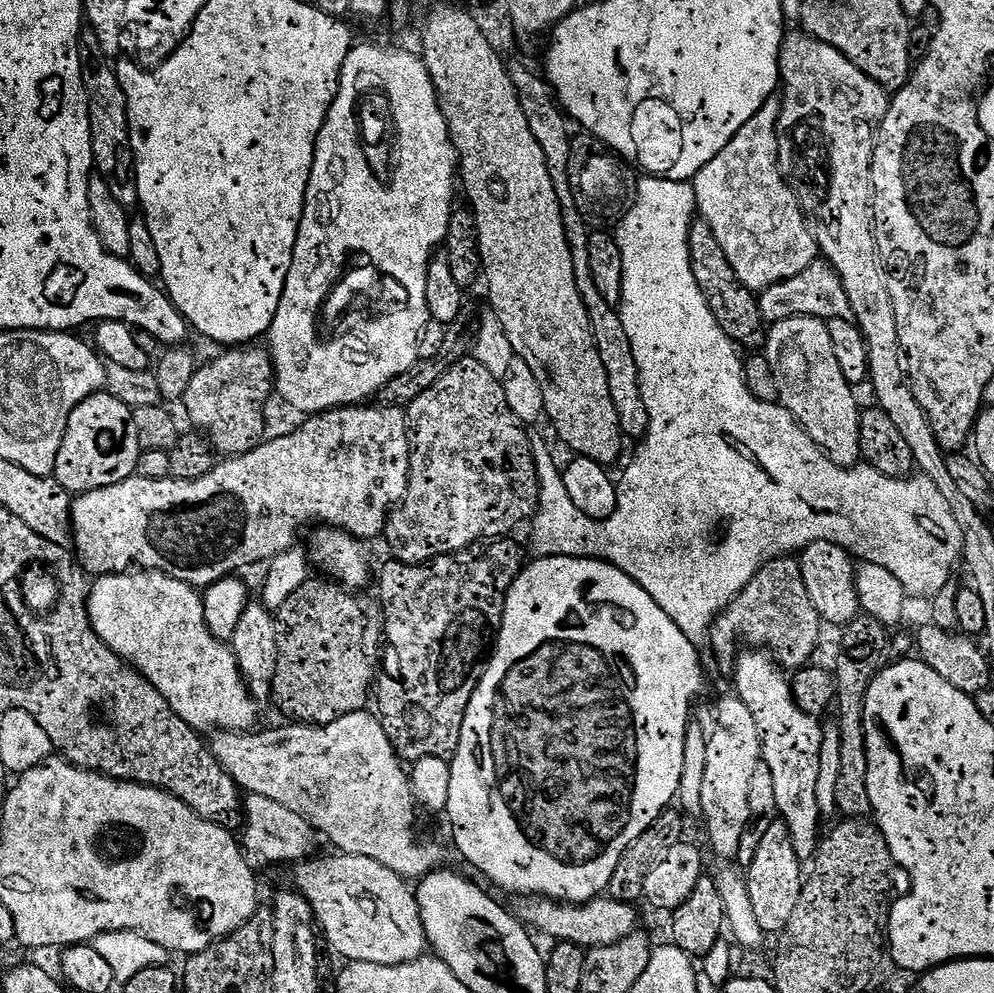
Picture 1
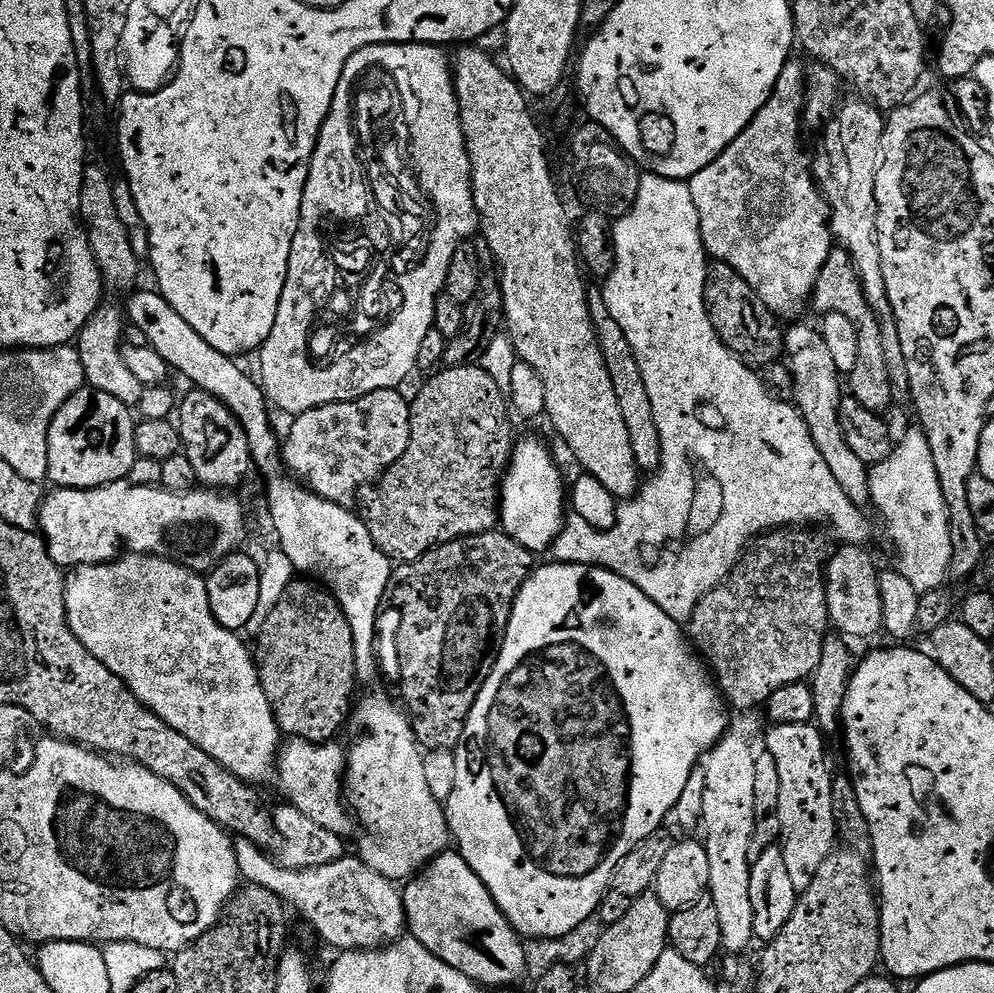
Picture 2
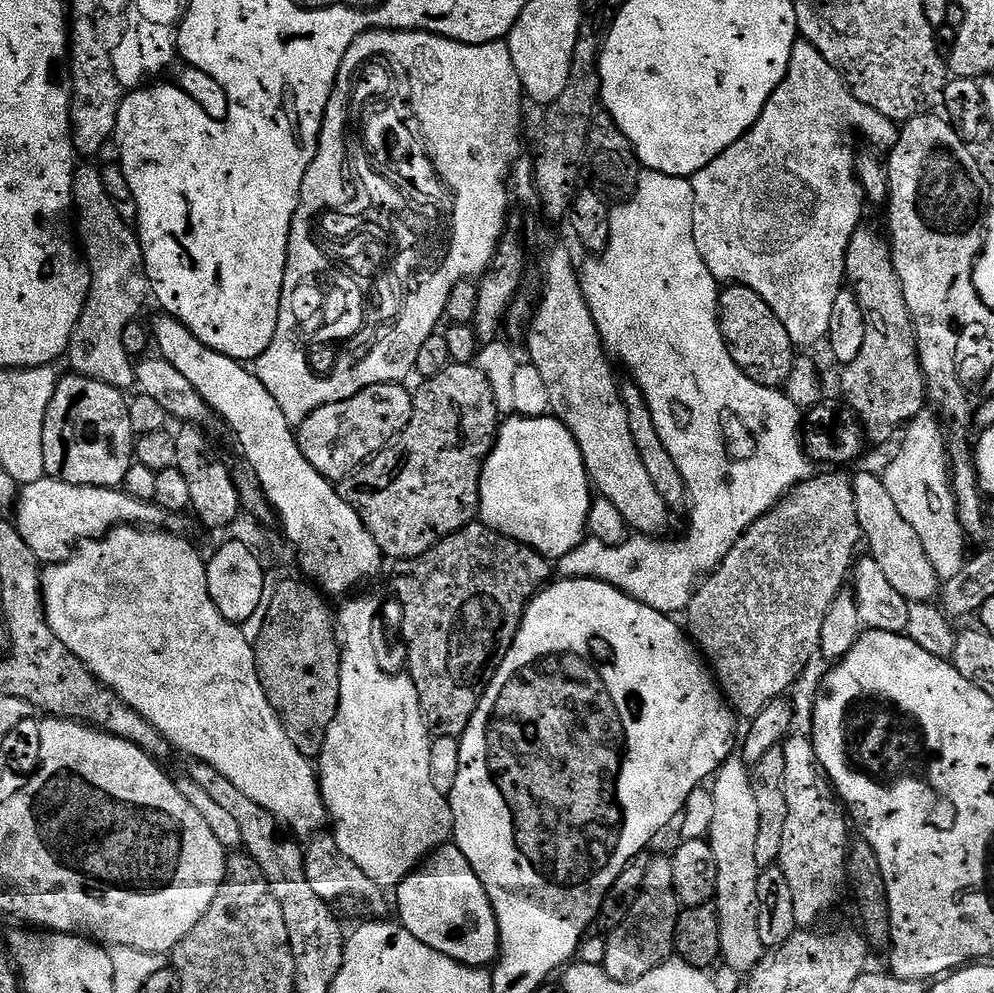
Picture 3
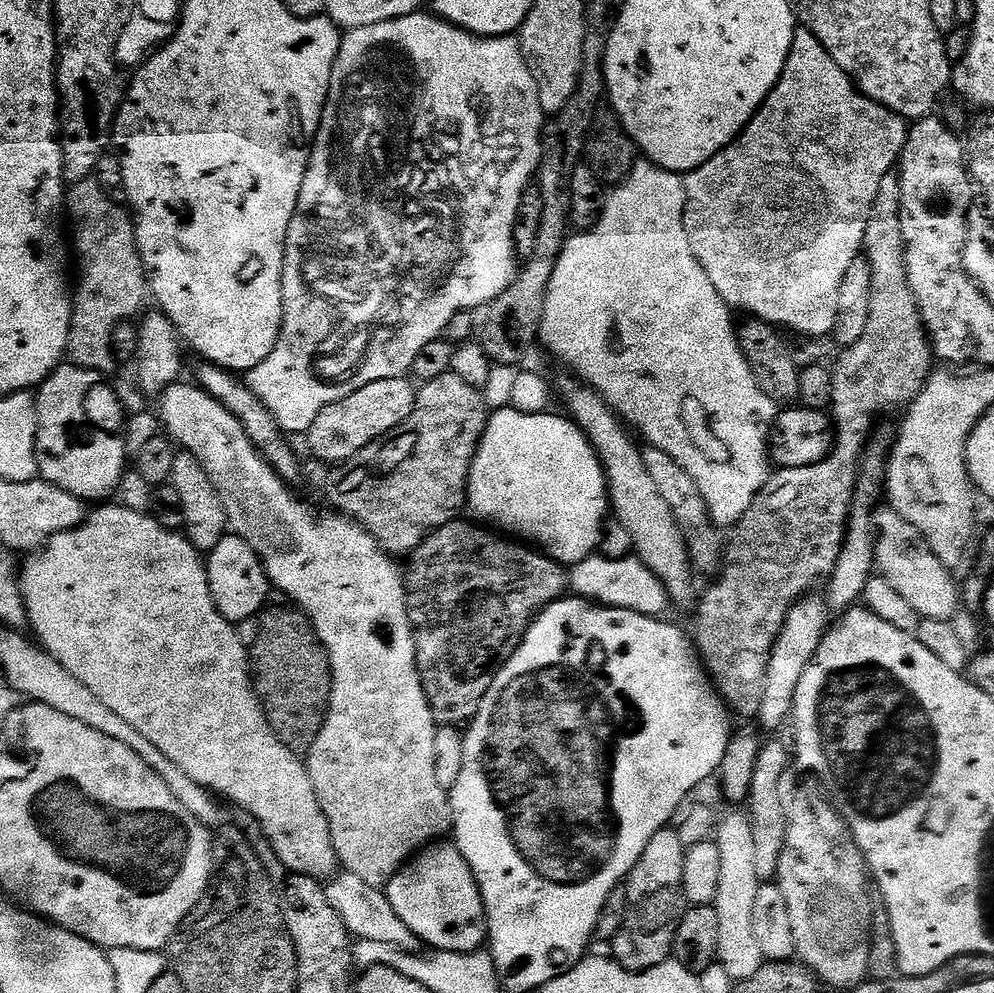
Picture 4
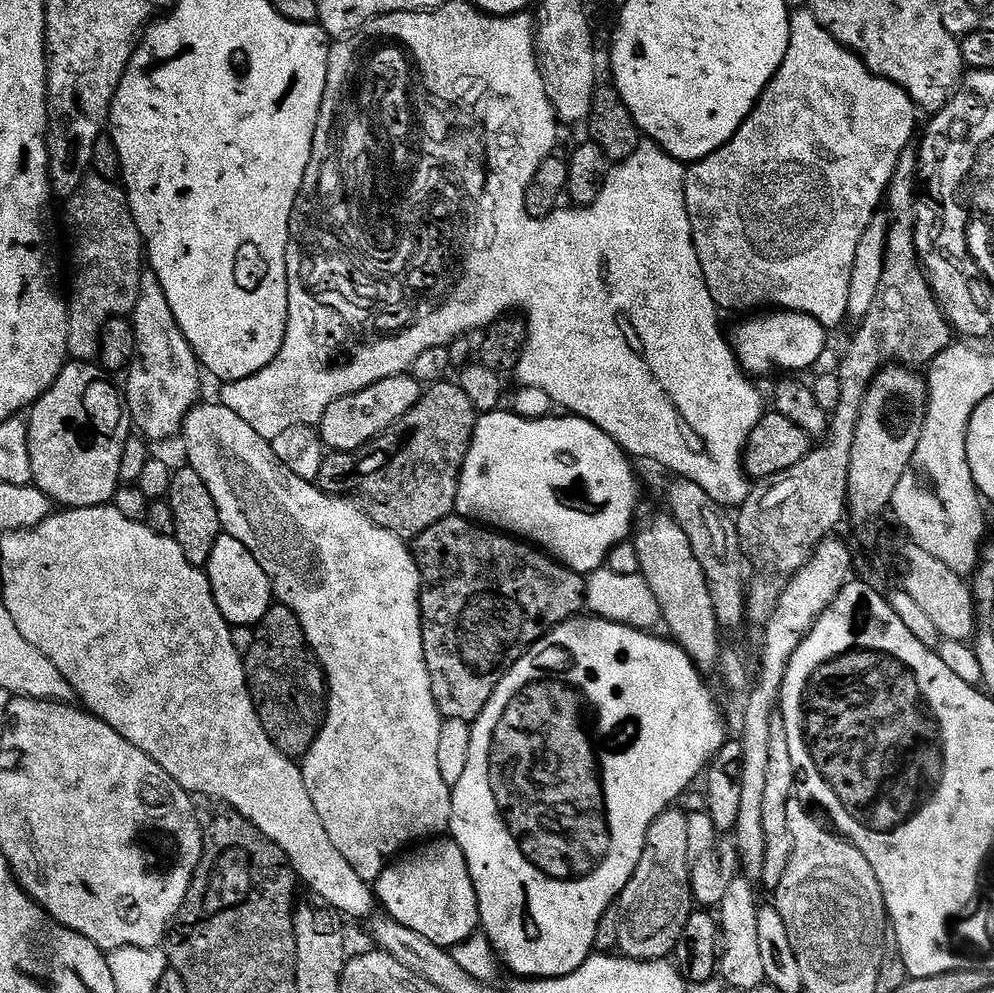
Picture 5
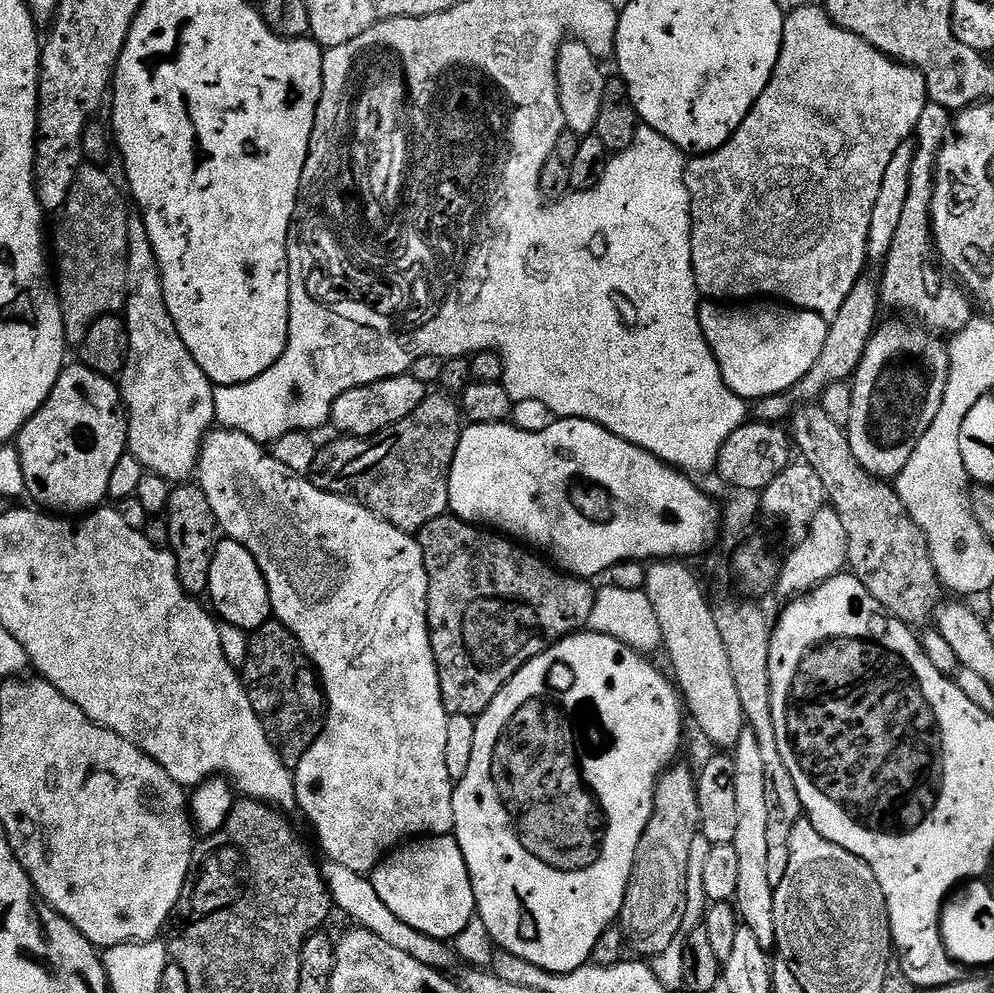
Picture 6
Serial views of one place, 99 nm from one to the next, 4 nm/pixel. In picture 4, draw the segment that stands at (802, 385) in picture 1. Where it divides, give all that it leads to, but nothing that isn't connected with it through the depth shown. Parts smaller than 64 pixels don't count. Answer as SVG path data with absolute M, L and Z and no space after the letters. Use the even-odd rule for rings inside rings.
M886 506L873 513L875 530L875 556L879 575L889 582L906 603L925 620L951 621L952 615L962 604L962 592L953 573L930 550L927 540L910 522L906 522L896 510Z

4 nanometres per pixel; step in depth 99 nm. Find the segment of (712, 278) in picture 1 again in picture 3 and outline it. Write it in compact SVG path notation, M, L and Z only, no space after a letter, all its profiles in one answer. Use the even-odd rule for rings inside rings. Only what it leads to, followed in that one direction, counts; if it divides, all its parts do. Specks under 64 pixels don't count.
M734 283L721 291L718 318L726 350L730 350L730 358L734 358L736 365L754 382L782 386L790 374L790 366L796 361L797 353L790 334L786 334L786 326L778 322L774 310L770 310L770 306L766 306L766 302L762 302L754 290Z

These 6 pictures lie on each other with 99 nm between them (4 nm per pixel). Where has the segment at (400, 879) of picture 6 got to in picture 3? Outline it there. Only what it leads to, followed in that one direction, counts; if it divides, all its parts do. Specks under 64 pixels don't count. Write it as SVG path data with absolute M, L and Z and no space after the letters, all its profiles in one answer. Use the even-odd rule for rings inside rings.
M449 842L427 857L423 867L411 872L394 889L394 896L400 911L399 923L418 942L426 942L438 954L446 954L460 964L484 968L500 955L500 931L488 888L476 876L479 875L466 862L466 854Z

